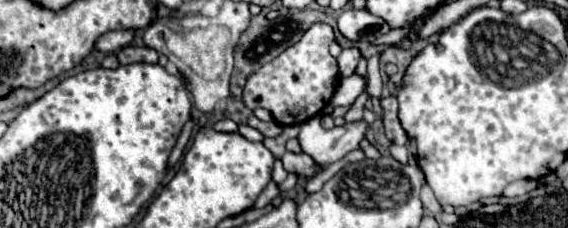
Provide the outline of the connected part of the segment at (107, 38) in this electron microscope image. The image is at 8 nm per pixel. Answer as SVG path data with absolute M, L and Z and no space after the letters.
M110 31L110 33L104 33L104 37L96 39L96 45L94 45L94 51L102 51L102 53L112 53L112 51L118 51L126 45L130 45L130 41L134 39L134 31Z

